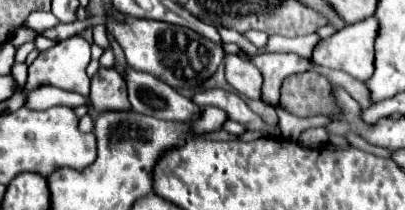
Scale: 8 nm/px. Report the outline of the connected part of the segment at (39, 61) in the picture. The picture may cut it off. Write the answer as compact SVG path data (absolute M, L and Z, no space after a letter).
M73 35L69 39L63 39L55 47L39 53L37 59L29 65L29 79L27 79L23 91L31 93L39 85L53 85L53 87L59 87L65 91L77 91L77 93L87 95L89 93L89 77L87 77L85 69L89 65L89 59L91 59L89 43L81 35Z

